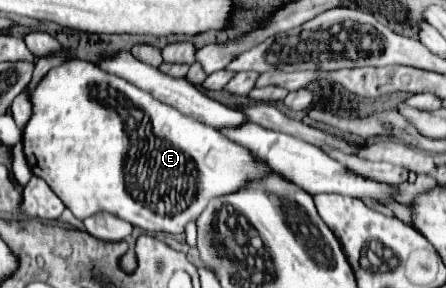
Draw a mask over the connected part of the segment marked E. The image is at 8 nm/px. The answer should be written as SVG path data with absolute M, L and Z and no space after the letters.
M66 60L52 68L36 90L30 92L30 100L34 114L22 138L26 160L34 176L46 180L78 220L108 212L148 232L180 234L184 224L198 218L212 198L238 192L272 172L266 162L226 138L220 130L184 116L176 108L162 104L152 94L120 76L104 72L92 62Z

